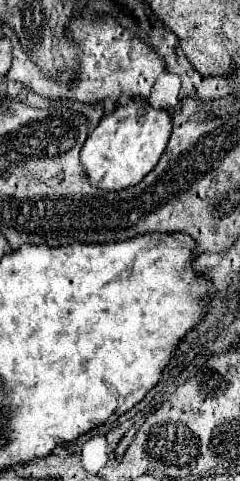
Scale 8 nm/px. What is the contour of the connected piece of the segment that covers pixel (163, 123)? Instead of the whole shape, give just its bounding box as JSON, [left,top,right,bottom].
[81,98,171,190]

